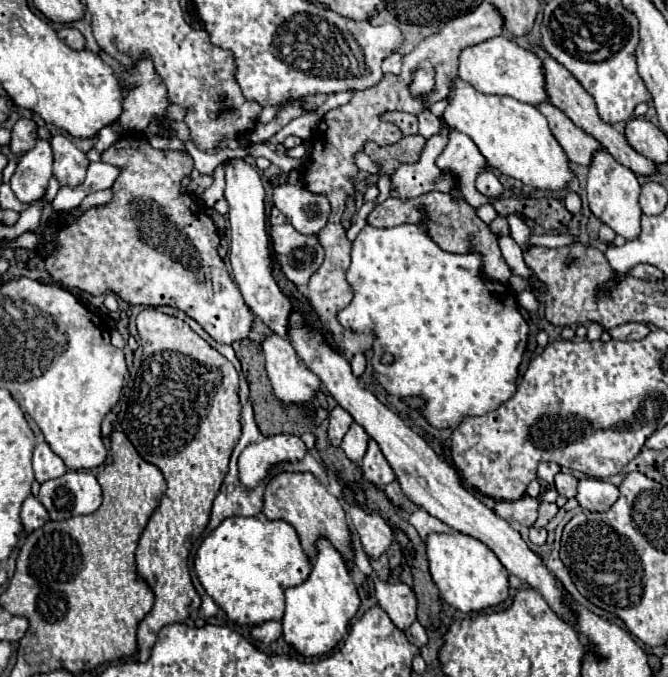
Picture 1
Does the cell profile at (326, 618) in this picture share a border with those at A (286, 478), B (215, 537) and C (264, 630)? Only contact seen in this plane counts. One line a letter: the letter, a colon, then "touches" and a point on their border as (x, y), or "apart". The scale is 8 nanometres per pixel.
A: touches (335, 548)
B: touches (294, 586)
C: touches (281, 628)

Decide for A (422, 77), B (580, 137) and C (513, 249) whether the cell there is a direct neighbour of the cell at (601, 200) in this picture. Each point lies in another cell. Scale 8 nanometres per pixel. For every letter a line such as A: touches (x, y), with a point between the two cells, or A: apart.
A: apart
B: touches (593, 155)
C: apart

